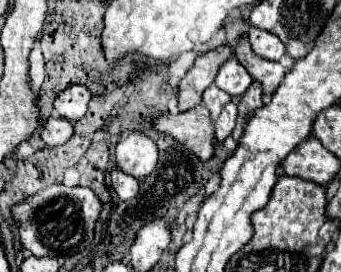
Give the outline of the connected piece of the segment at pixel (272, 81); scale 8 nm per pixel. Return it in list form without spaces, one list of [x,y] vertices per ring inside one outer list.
[[[247,35],[239,37],[239,43],[235,47],[235,57],[249,71],[249,75],[261,83],[263,93],[273,93],[287,73],[287,69],[281,67],[279,63],[257,57],[251,45],[247,43]]]

